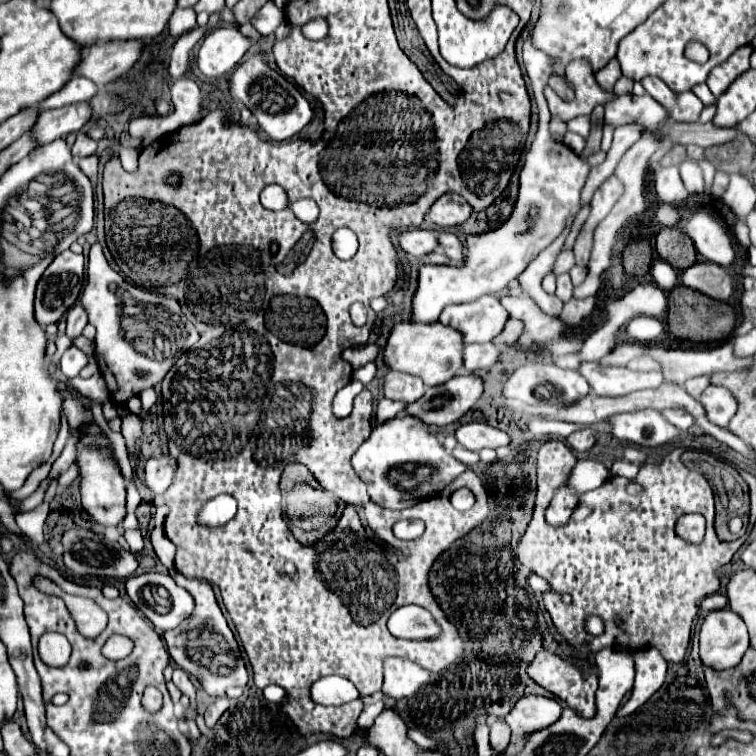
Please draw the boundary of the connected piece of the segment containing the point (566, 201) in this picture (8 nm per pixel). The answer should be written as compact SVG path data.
M530 39L524 43L524 65L532 81L532 94L538 107L538 135L532 149L526 155L524 167L520 171L520 193L512 217L496 231L484 235L468 235L466 239L466 263L458 267L420 267L420 283L412 303L412 319L416 323L434 323L440 311L452 303L470 303L482 293L498 293L516 279L536 255L546 249L566 227L566 219L576 215L580 205L580 191L584 187L590 165L572 153L560 141L554 141L548 131L550 110L543 94L550 75L554 75L556 59L536 49Z

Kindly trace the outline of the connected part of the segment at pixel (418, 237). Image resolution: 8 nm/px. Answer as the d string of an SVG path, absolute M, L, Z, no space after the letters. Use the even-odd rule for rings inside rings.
M412 229L400 235L400 247L414 255L414 257L424 257L432 251L436 251L438 247L438 239L434 231L426 231L426 229Z

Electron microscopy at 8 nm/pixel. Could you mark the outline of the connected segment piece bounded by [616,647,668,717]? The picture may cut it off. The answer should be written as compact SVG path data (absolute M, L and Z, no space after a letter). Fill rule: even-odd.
M645 648L636 653L636 681L630 699L624 707L618 709L616 717L626 717L634 713L640 705L644 705L664 683L666 679L666 659L656 648Z

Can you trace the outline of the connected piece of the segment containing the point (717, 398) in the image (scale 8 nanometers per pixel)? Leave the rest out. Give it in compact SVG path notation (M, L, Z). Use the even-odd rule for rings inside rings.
M710 385L704 393L702 393L702 407L706 409L706 417L710 423L718 425L718 427L728 427L730 419L736 413L738 403L734 401L734 397L730 397L728 389L722 387L714 387Z

